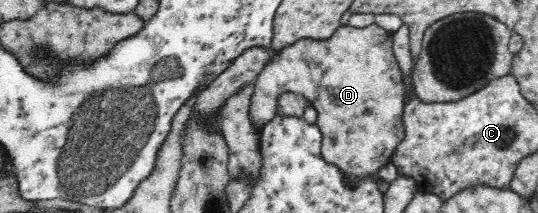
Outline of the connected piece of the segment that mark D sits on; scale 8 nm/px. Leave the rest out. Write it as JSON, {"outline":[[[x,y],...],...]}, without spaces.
{"outline":[[[373,23],[364,28],[342,25],[330,39],[300,39],[280,51],[275,51],[264,65],[260,75],[253,83],[249,115],[254,130],[265,132],[277,114],[278,95],[293,91],[303,95],[312,103],[318,117],[317,127],[322,132],[323,159],[336,166],[347,179],[356,177],[376,177],[376,171],[392,162],[399,144],[405,139],[403,109],[406,100],[406,84],[402,78],[396,56],[393,52],[392,33]]]}

